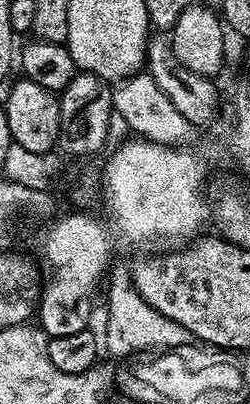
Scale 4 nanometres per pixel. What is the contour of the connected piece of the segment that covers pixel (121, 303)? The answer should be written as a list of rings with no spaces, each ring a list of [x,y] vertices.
[[[127,265],[113,268],[112,275],[108,278],[108,319],[104,322],[104,338],[102,334],[105,351],[109,350],[114,357],[120,358],[116,360],[124,360],[129,356],[143,355],[145,352],[172,352],[189,345],[189,342],[190,335],[186,328],[182,328],[182,324],[174,324],[174,320],[162,316],[162,312],[150,308],[150,304],[142,300],[132,282],[131,269]]]

